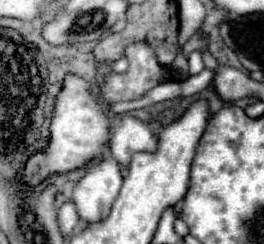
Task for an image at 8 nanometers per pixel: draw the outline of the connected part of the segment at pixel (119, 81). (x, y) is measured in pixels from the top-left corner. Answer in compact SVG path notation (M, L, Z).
M131 43L125 49L125 57L129 61L127 73L109 73L105 77L105 85L101 87L103 97L113 101L137 99L151 87L159 83L161 65L157 63L151 47L147 43Z

